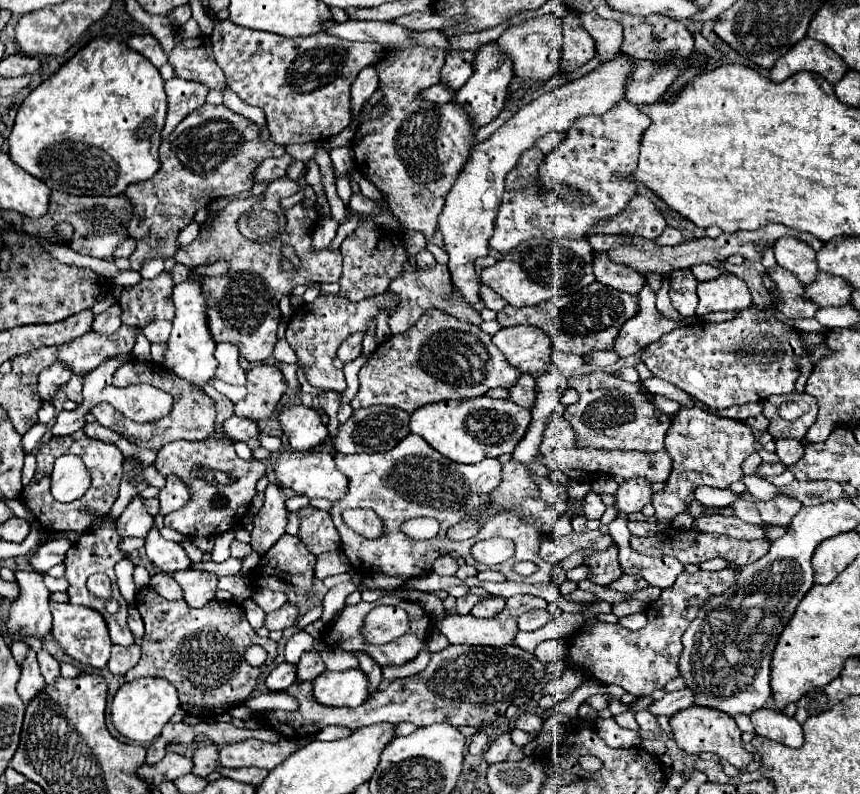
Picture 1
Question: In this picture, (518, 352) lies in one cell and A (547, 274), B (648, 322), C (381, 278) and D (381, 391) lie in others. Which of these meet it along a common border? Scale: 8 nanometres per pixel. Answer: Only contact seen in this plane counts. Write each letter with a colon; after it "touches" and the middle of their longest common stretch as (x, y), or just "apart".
A: apart
B: apart
C: apart
D: touches (504, 356)

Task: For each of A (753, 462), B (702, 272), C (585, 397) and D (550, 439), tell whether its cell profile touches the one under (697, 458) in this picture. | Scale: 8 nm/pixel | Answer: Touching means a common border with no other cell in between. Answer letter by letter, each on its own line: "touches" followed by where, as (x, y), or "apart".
A: touches (744, 461)
B: apart
C: touches (666, 432)
D: touches (671, 463)

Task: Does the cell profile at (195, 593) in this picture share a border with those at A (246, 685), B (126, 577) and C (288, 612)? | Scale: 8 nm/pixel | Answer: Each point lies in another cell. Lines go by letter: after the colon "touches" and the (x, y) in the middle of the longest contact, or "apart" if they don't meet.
A: touches (196, 607)
B: apart
C: apart

